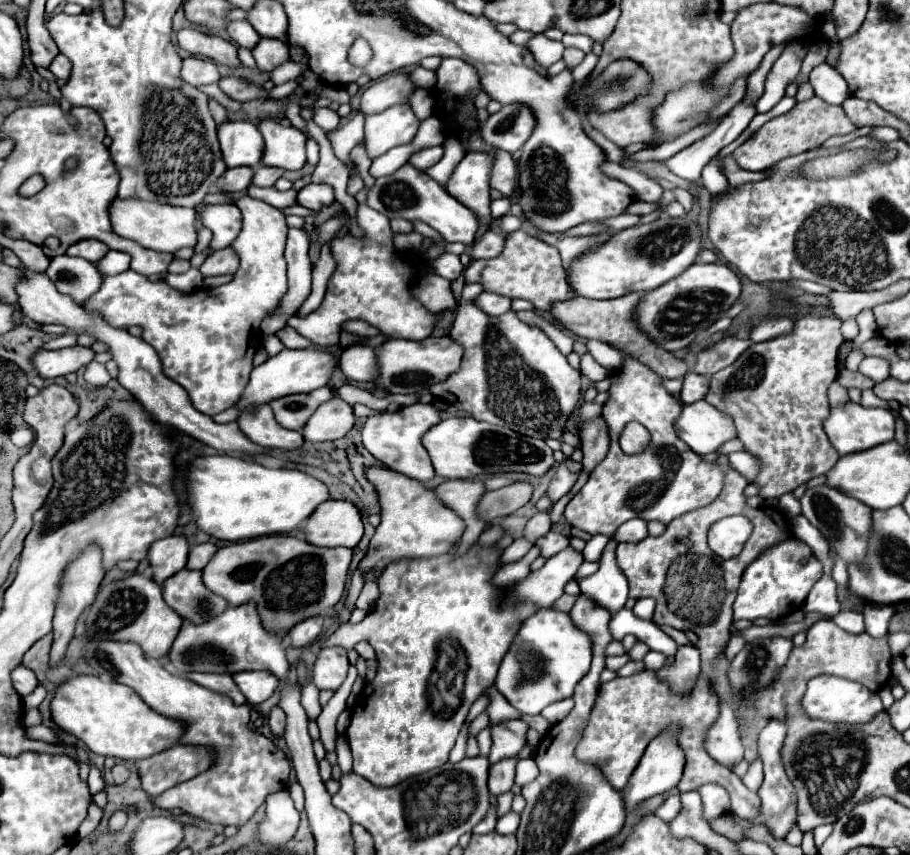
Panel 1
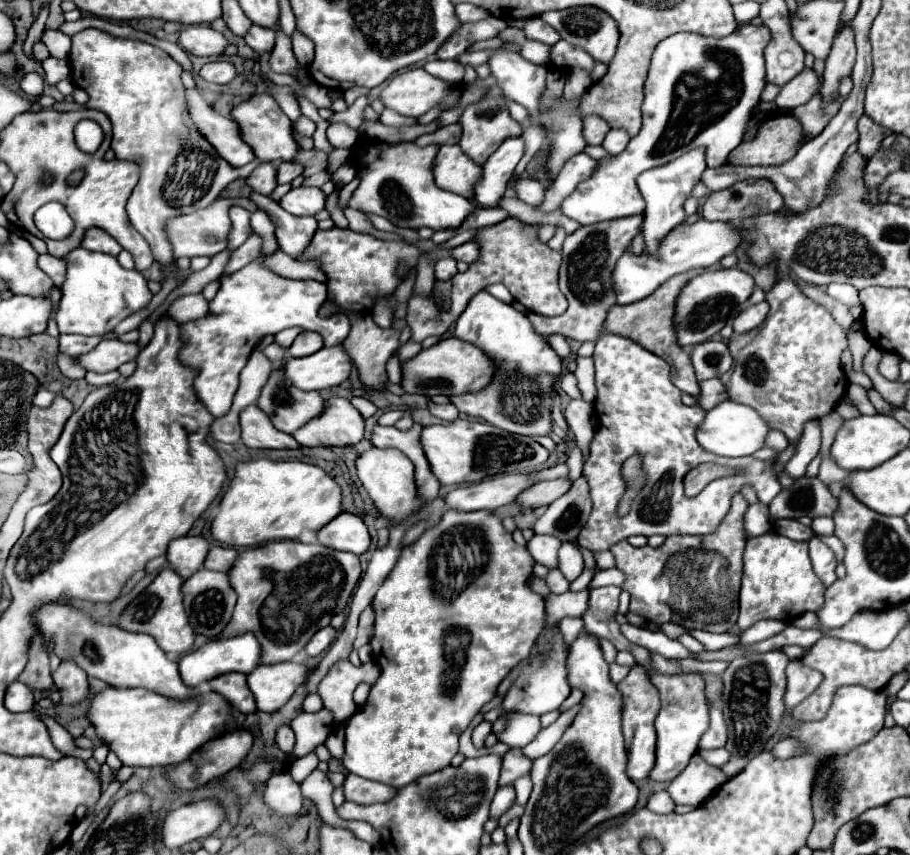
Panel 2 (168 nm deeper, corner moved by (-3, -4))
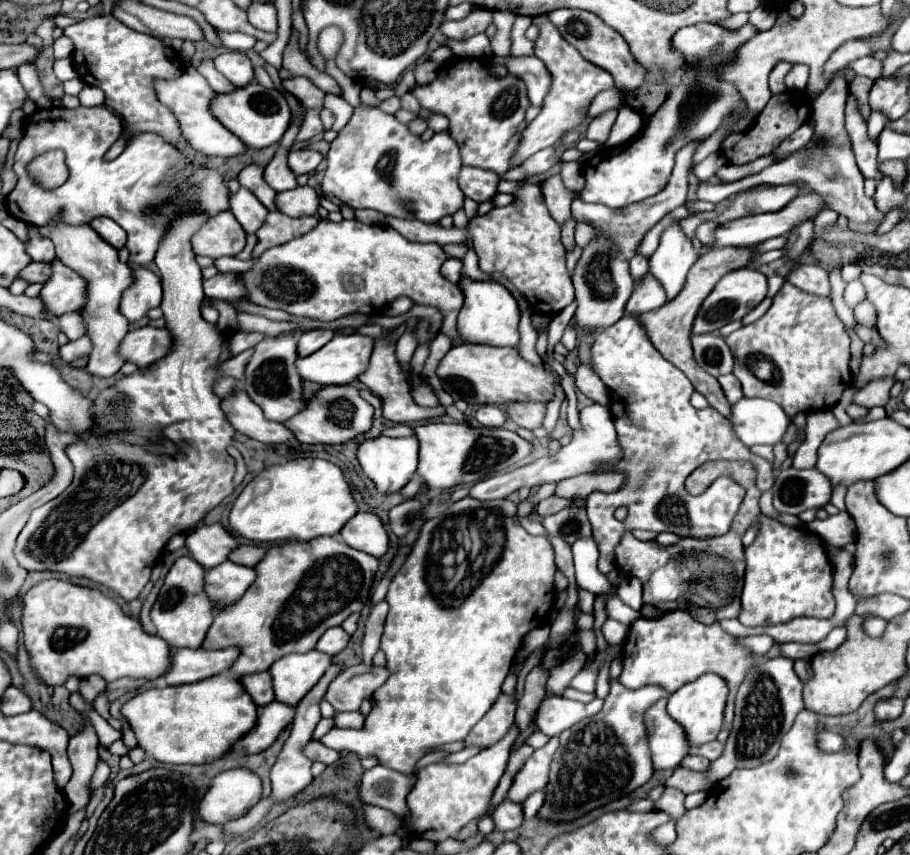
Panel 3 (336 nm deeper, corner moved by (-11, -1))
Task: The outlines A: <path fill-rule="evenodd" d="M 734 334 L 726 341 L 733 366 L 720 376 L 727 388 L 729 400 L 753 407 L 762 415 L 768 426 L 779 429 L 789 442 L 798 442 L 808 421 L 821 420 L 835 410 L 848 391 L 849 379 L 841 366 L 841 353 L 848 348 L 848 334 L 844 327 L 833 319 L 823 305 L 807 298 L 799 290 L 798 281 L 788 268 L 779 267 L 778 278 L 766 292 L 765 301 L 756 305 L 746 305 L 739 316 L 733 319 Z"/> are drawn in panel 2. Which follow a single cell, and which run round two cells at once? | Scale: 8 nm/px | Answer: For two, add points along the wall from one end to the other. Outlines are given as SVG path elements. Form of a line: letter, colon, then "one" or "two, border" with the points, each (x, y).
A: two, border (765, 300), (768, 310), (762, 321), (751, 330), (734, 334)

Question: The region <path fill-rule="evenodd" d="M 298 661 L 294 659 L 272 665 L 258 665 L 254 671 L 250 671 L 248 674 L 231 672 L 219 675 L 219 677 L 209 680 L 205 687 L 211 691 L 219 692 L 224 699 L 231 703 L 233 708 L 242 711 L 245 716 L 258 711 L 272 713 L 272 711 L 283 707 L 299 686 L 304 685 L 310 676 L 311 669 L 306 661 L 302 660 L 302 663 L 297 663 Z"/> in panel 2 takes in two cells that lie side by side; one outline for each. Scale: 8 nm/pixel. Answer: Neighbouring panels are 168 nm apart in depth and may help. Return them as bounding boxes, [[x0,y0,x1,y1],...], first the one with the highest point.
[[247,660,311,711],[205,672,258,715]]

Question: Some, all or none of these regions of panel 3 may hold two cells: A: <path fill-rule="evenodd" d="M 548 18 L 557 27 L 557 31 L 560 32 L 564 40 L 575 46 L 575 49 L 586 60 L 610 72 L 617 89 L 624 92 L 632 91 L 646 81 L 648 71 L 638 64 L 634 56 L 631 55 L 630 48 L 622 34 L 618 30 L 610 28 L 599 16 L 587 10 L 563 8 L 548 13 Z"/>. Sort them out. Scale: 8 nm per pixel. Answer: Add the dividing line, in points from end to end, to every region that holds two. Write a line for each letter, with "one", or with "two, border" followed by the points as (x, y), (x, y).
A: one

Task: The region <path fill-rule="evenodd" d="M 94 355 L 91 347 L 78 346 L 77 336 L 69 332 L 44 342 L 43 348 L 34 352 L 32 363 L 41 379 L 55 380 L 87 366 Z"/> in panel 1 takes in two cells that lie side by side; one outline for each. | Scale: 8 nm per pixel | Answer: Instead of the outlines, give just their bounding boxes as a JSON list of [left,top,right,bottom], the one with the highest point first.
[[43,333,77,351],[32,344,94,380]]

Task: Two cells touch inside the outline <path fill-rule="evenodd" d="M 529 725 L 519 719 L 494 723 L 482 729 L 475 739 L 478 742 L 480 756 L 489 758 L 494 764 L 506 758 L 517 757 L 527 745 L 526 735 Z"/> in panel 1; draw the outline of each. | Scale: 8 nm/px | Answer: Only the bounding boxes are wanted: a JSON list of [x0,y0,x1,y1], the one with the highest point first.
[[489,719,529,764],[475,727,492,758]]

